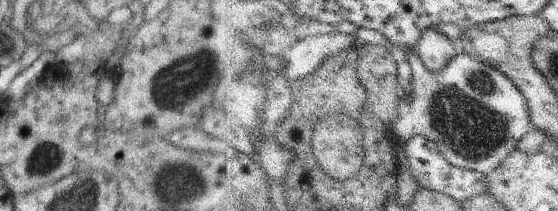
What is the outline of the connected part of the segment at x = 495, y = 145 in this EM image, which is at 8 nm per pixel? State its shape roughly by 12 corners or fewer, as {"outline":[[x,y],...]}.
{"outline":[[464,49],[441,72],[416,53],[396,122],[490,175],[532,131],[527,95]]}

